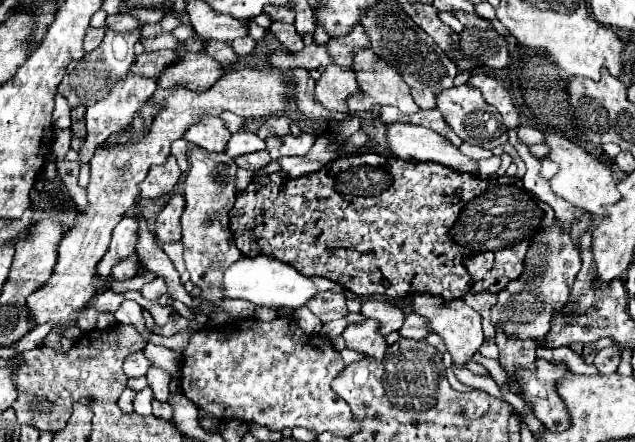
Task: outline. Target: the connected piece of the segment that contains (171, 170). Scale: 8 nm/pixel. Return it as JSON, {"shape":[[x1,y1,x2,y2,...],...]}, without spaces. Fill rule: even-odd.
{"shape":[[170,154,168,160,160,166,152,166,146,180,140,184,140,196,142,198,158,198,164,194,170,194,180,178,180,168,176,164,176,158]]}

